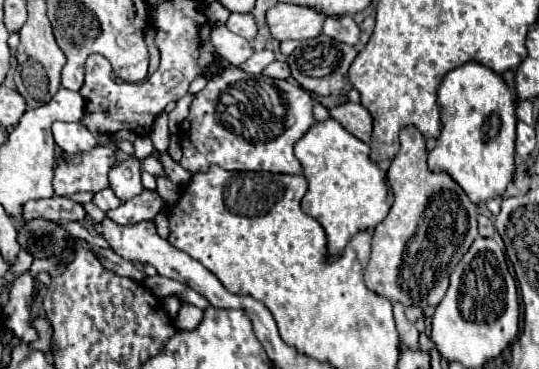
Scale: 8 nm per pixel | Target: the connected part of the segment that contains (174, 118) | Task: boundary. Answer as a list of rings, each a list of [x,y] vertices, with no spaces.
[[[185,95],[177,101],[177,107],[169,113],[169,131],[171,135],[175,135],[179,131],[179,123],[185,121],[185,117],[189,115],[189,105],[193,101],[193,95]]]

